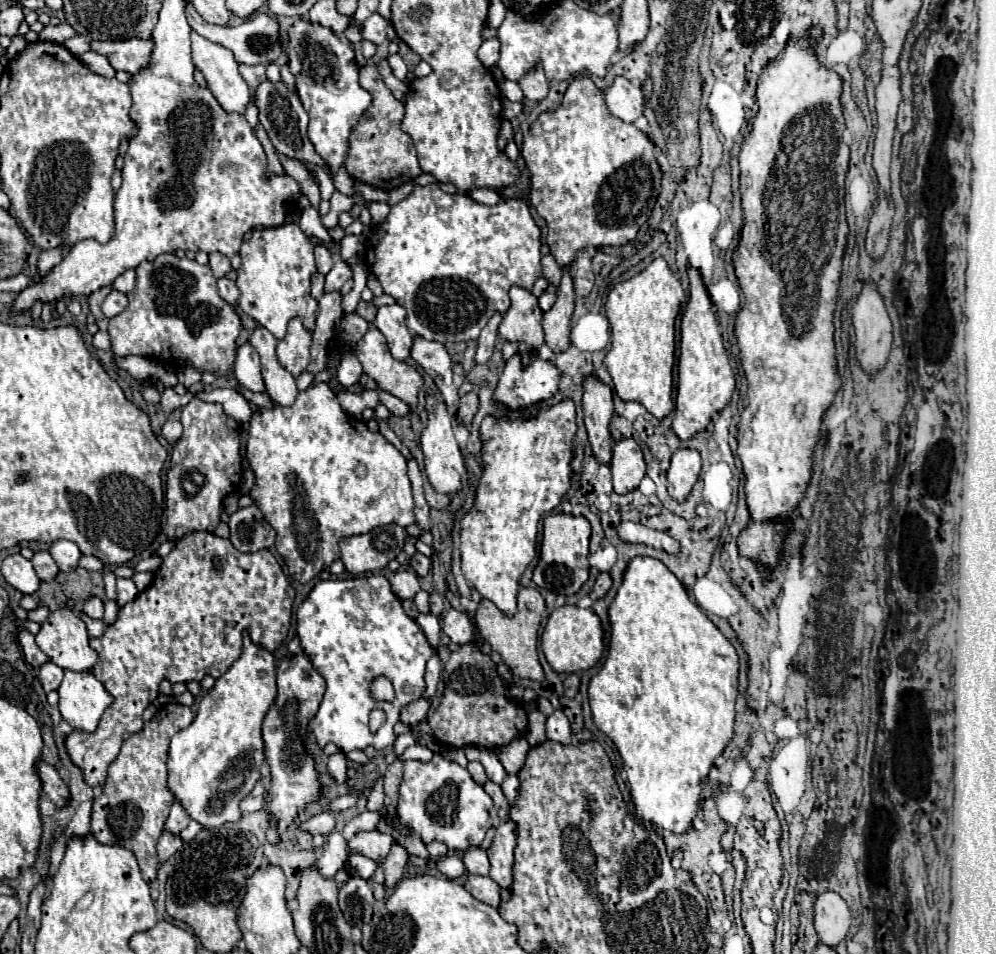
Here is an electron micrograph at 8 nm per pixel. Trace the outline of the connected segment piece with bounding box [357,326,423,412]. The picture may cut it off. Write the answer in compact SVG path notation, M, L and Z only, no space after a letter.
M371 326L369 332L359 340L357 358L363 366L363 372L375 378L381 390L401 398L405 404L409 404L411 412L415 410L423 376L407 362L391 358L387 340L375 326Z

